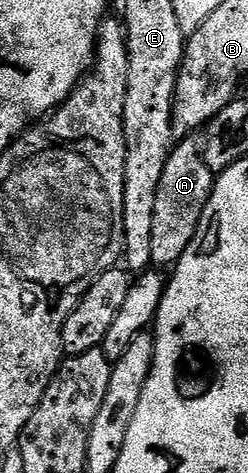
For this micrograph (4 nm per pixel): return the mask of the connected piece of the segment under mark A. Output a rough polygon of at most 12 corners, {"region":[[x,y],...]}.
{"region":[[201,145],[168,153],[150,254],[168,270],[186,254],[212,193]]}

